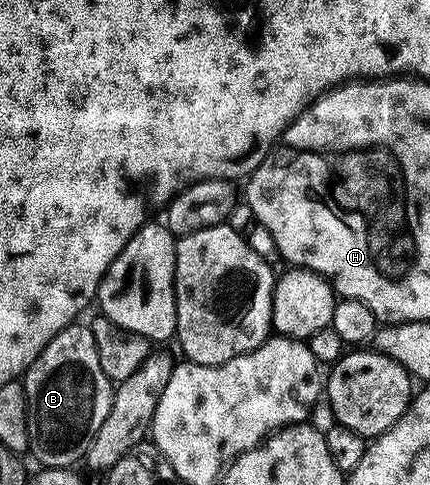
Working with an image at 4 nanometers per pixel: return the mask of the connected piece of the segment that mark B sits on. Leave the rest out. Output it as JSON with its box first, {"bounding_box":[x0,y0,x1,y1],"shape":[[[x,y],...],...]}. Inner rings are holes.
{"bounding_box":[23,325,114,468],"shape":[[[88,325],[63,328],[23,375],[27,400],[28,453],[45,468],[69,468],[86,457],[93,437],[111,412],[114,383],[99,364],[95,336]]]}

